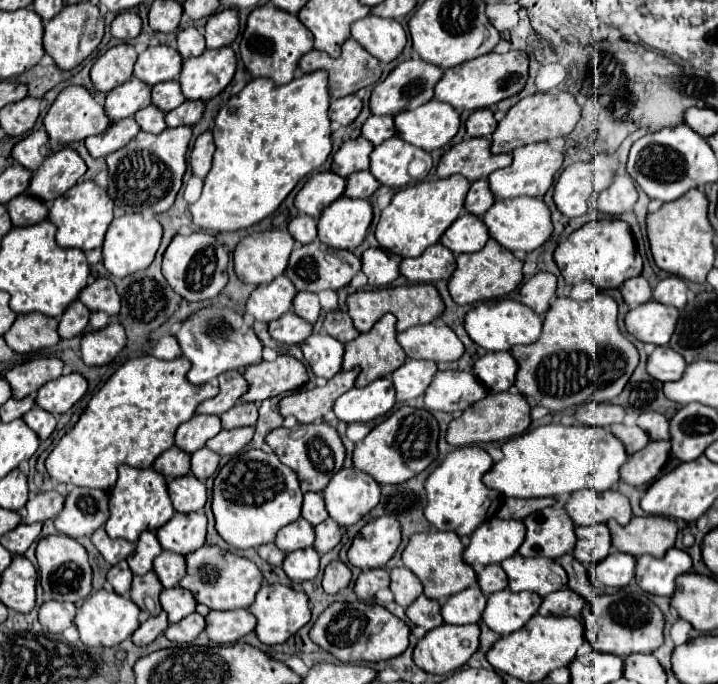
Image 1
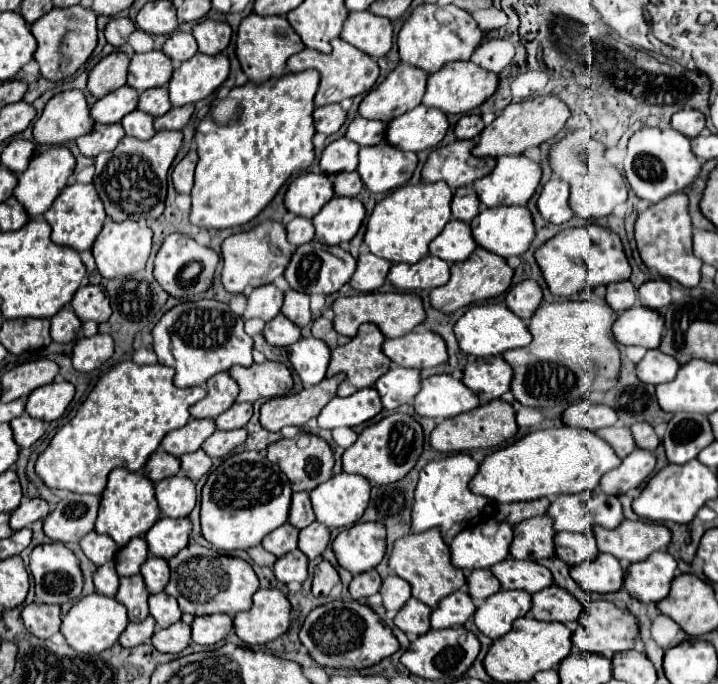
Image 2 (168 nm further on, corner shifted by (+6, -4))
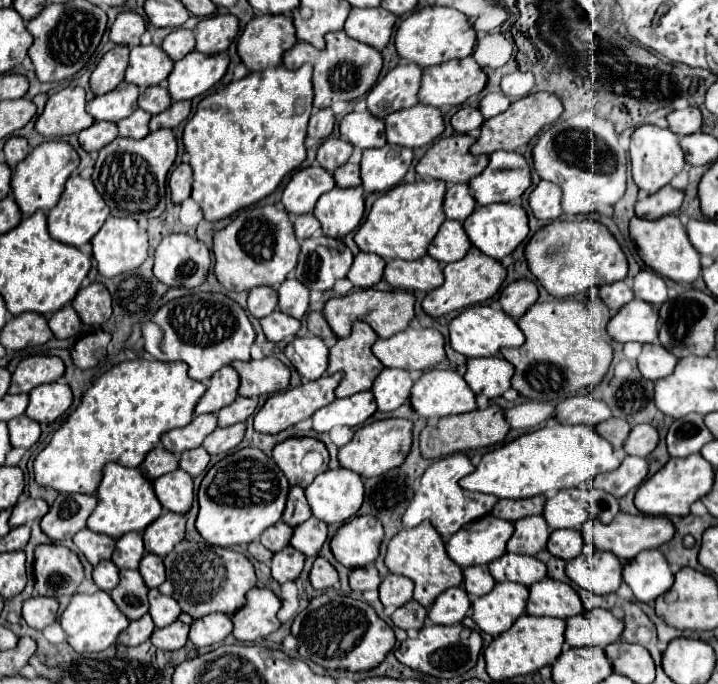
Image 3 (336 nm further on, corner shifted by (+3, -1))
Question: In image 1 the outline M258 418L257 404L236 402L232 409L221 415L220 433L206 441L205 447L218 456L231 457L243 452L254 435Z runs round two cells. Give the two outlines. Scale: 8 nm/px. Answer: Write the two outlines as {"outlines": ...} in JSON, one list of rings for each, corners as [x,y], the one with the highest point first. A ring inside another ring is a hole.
{"outlines":[[[[236,402],[232,409],[221,415],[222,429],[237,429],[237,427],[256,426],[259,418],[259,408],[254,403]]],[[[255,426],[221,429],[220,433],[206,441],[206,446],[218,456],[234,456],[245,450],[255,432]]]]}

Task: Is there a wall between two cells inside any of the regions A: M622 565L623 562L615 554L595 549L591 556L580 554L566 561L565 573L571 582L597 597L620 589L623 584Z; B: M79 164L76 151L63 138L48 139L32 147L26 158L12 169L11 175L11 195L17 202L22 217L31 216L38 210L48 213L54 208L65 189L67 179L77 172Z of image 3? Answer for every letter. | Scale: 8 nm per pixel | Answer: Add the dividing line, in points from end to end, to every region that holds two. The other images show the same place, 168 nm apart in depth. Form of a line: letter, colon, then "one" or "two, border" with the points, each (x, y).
A: one
B: one

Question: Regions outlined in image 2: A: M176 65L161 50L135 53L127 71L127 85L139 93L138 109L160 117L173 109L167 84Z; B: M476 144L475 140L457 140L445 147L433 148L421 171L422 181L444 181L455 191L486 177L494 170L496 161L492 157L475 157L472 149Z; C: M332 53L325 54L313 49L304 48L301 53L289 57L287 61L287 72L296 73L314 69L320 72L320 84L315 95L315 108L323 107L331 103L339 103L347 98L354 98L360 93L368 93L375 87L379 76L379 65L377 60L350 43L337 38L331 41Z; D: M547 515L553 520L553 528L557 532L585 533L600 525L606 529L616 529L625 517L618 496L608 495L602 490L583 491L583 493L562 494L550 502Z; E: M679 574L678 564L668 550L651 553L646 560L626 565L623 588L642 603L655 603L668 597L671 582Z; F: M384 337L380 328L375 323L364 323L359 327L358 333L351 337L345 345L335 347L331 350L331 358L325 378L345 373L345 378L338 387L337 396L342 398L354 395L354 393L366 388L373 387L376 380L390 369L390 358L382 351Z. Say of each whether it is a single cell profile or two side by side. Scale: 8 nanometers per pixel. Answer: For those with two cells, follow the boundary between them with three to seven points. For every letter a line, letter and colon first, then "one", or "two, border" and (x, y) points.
A: two, border (166, 86), (148, 88), (139, 94)
B: one
C: one
D: one
E: one
F: one

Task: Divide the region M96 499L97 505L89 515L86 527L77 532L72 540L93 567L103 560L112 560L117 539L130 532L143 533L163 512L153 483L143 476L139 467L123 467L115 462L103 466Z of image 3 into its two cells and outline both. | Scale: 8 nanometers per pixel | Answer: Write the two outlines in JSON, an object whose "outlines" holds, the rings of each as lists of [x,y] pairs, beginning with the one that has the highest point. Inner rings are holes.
{"outlines":[[[[115,462],[103,466],[96,499],[97,505],[89,515],[86,527],[99,534],[105,534],[115,541],[130,532],[143,533],[145,528],[157,520],[163,512],[153,483],[143,476],[139,467],[123,467]]],[[[85,527],[83,530],[77,532],[73,536],[75,546],[79,551],[85,555],[85,559],[92,564],[93,567],[97,566],[103,560],[112,560],[112,554],[116,548],[116,541],[105,534],[91,531]]]]}

